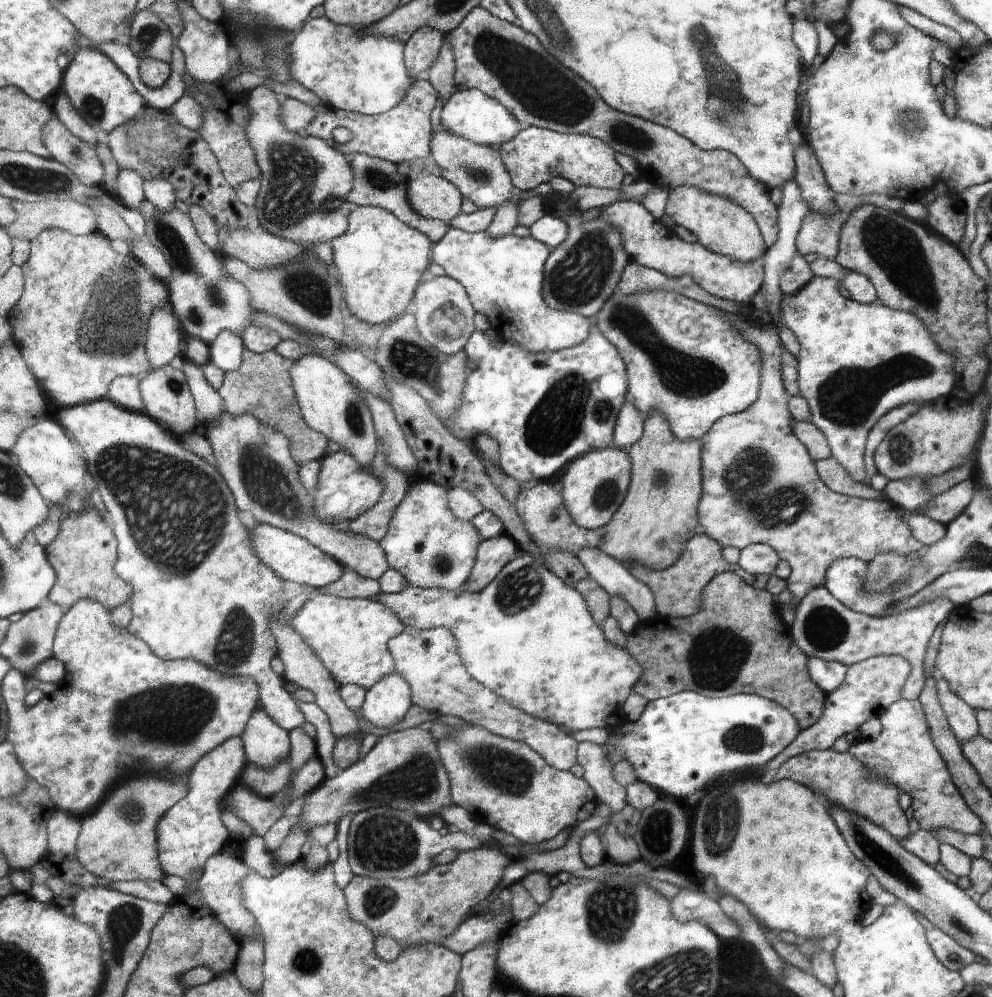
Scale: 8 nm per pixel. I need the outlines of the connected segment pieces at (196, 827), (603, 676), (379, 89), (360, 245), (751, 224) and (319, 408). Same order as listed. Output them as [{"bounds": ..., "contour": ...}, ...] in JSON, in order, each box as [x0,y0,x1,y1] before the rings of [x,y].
[{"bounds":[159,737,247,881],"contour":[[[232,737],[204,755],[188,776],[188,794],[159,820],[159,860],[164,874],[189,881],[198,871],[202,874],[206,862],[220,852],[229,833],[220,819],[225,796],[234,788],[247,764],[246,749],[240,737]]]},{"bounds":[380,553,645,730],"contour":[[[522,553],[512,560],[512,562],[509,562],[506,567],[503,568],[502,571],[499,572],[498,575],[496,575],[496,578],[492,580],[490,584],[488,584],[487,587],[484,587],[483,589],[480,589],[478,592],[469,591],[468,589],[462,588],[460,591],[449,591],[448,589],[421,589],[418,588],[412,588],[408,587],[403,592],[395,593],[395,594],[384,594],[380,592],[380,603],[384,603],[385,605],[388,605],[388,608],[391,608],[398,616],[400,616],[400,620],[405,624],[406,627],[414,627],[419,629],[433,629],[436,627],[444,627],[447,628],[452,634],[455,636],[455,639],[457,640],[457,647],[459,648],[461,659],[464,660],[464,666],[468,668],[468,672],[471,673],[473,677],[477,681],[479,681],[480,684],[486,685],[488,688],[491,688],[493,691],[496,691],[501,697],[504,697],[506,700],[512,700],[512,704],[516,705],[516,708],[521,708],[526,714],[532,715],[535,717],[538,717],[539,719],[542,719],[543,721],[548,721],[554,724],[560,724],[561,727],[566,727],[574,730],[586,730],[588,728],[606,728],[608,724],[612,724],[612,722],[617,722],[619,725],[621,724],[618,720],[618,716],[622,718],[622,723],[626,722],[626,715],[622,714],[622,704],[626,702],[626,698],[632,694],[632,688],[634,688],[634,684],[637,684],[641,677],[643,676],[643,673],[645,670],[643,669],[643,666],[637,661],[637,658],[634,655],[631,655],[625,646],[619,647],[618,645],[615,645],[612,641],[609,641],[608,638],[605,636],[604,628],[600,626],[593,617],[593,614],[591,612],[591,609],[588,608],[588,600],[585,599],[585,596],[576,588],[573,586],[564,584],[560,578],[558,578],[548,567],[544,566],[540,560],[536,560],[532,555],[529,555],[528,553]]]},{"bounds":[291,17,416,116],"contour":[[[328,17],[308,19],[294,34],[291,44],[292,74],[296,83],[312,90],[323,104],[341,111],[362,113],[366,116],[382,115],[398,106],[416,82],[415,76],[405,64],[404,41],[396,37],[371,35],[348,25],[336,25]]]},{"bounds":[330,205,430,324],"contour":[[[357,205],[344,236],[330,241],[333,263],[340,272],[348,310],[364,322],[380,324],[398,318],[412,302],[420,274],[428,266],[430,239],[382,207]]]},{"bounds":[665,185,768,262],"contour":[[[684,185],[671,189],[665,214],[676,225],[683,226],[696,236],[697,242],[704,248],[731,259],[752,262],[768,249],[754,217],[744,207],[729,198],[707,193],[700,187]]]},{"bounds":[291,352,379,469],"contour":[[[312,352],[306,353],[295,362],[291,376],[294,378],[304,422],[316,432],[321,432],[329,440],[331,449],[346,449],[363,467],[370,469],[379,448],[378,432],[371,410],[363,396],[358,396],[359,392],[351,377],[332,360]]]}]

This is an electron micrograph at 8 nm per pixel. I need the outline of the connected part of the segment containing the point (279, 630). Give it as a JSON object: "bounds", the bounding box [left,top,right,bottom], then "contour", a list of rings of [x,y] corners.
{"bounds":[270,612,358,737],"contour":[[[283,612],[277,614],[277,619],[270,619],[270,630],[279,641],[279,657],[285,666],[283,674],[286,681],[294,682],[298,686],[313,692],[315,703],[327,713],[328,720],[335,737],[342,735],[355,735],[358,732],[358,720],[347,704],[344,704],[340,694],[340,686],[333,679],[331,672],[319,661],[317,654],[309,647],[309,644],[301,639],[295,628],[292,626],[291,620],[284,619]]]}

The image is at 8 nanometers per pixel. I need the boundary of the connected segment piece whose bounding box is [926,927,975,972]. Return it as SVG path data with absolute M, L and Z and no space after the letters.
M938 927L926 930L928 944L932 947L936 958L952 971L960 971L966 964L974 961L975 954L957 943L949 934Z

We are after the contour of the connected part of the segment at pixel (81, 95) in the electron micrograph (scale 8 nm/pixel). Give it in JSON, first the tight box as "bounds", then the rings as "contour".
{"bounds":[62,46,144,132],"contour":[[[82,46],[65,71],[62,89],[78,111],[78,114],[104,132],[114,131],[116,127],[134,119],[144,110],[144,98],[136,92],[132,82],[120,68],[96,47]]]}

